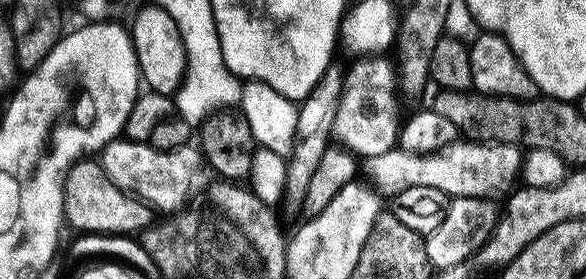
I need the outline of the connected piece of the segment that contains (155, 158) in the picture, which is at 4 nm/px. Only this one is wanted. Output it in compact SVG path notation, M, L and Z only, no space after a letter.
M126 139L110 141L101 150L101 164L105 175L109 175L121 191L146 201L152 210L164 209L167 215L182 210L190 202L187 200L198 187L205 170L202 152L194 144L188 143L173 151L157 151L150 143Z

